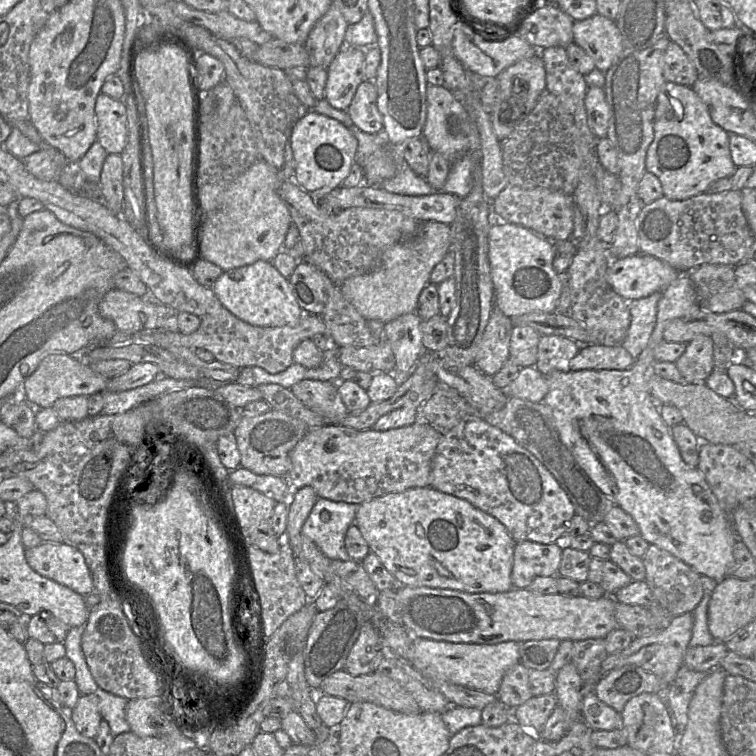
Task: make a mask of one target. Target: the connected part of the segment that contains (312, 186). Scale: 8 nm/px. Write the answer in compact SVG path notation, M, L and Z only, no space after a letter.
M308 110L293 126L290 143L294 161L294 181L302 189L309 192L315 202L320 197L338 186L348 175L355 161L357 139L341 122Z

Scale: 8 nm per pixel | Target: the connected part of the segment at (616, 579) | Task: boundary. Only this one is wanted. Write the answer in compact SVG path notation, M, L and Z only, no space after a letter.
M591 558L588 581L600 585L607 595L613 595L633 580L610 559Z

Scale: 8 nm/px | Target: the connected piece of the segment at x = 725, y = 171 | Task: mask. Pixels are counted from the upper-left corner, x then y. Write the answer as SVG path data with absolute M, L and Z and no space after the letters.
M665 82L660 89L654 116L654 139L646 153L645 169L658 177L664 196L670 200L685 200L703 192L715 181L731 177L736 165L733 163L729 133L711 118L707 106L697 93L685 85Z

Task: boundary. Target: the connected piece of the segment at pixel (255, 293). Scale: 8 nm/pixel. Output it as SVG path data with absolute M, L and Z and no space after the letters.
M259 260L223 271L214 282L212 291L231 314L253 326L294 327L305 312L295 299L288 278L283 277L270 261Z

